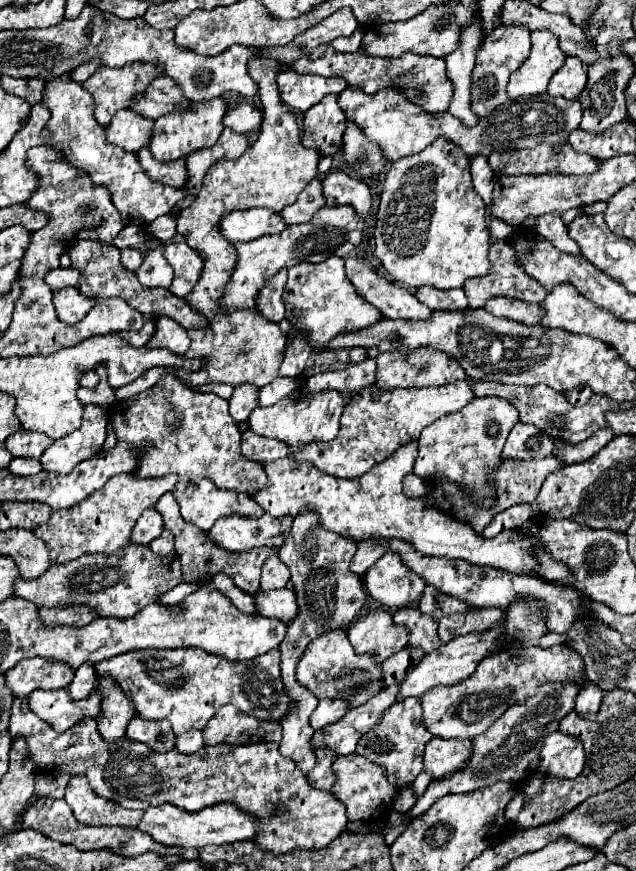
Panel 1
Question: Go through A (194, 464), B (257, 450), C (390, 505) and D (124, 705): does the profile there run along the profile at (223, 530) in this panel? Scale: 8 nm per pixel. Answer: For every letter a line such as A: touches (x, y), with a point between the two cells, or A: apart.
A: apart
B: apart
C: touches (279, 517)
D: apart

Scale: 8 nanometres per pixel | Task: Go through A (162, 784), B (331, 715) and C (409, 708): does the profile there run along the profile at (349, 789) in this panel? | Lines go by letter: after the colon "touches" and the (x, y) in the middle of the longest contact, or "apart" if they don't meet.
A: touches (343, 805)
B: apart
C: touches (377, 763)

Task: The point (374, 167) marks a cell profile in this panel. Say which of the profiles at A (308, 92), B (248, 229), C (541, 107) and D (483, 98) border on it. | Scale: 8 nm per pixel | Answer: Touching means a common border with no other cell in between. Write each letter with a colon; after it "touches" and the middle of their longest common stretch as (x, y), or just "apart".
A: apart
B: apart
C: touches (370, 139)
D: apart

